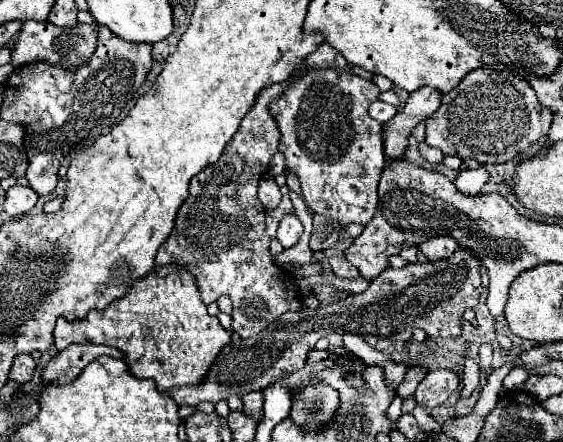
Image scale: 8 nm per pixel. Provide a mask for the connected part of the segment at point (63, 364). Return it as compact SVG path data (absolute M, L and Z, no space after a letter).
M84 343L84 345L70 345L68 349L60 351L58 357L54 357L48 367L44 369L42 377L44 381L72 381L74 377L80 375L80 371L94 361L100 355L110 355L114 359L124 359L120 351L116 351L114 347L106 347L106 345L94 345L94 343Z

